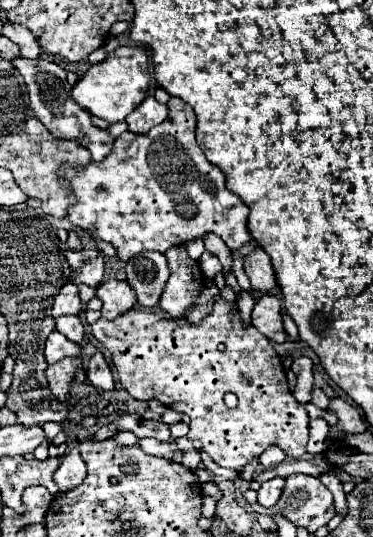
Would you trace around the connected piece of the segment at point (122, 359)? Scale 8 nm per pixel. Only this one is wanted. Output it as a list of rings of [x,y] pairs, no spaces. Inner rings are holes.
[[[216,298],[214,310],[198,324],[162,318],[148,310],[130,310],[116,320],[100,318],[98,322],[94,322],[92,336],[110,350],[112,362],[120,376],[120,384],[130,392],[130,396],[144,402],[158,400],[166,408],[188,414],[192,420],[188,438],[192,442],[200,442],[202,452],[210,454],[212,460],[220,466],[240,474],[252,458],[258,458],[268,446],[274,444],[280,446],[288,458],[300,458],[306,452],[310,422],[306,408],[290,394],[282,360],[272,342],[264,334],[256,332],[256,328],[252,328],[250,324],[244,324],[234,304]],[[218,344],[224,344],[224,350],[218,350]],[[226,392],[238,394],[236,408],[228,408],[224,404]]]

